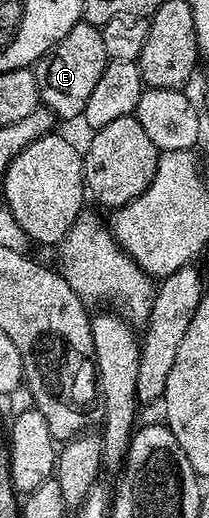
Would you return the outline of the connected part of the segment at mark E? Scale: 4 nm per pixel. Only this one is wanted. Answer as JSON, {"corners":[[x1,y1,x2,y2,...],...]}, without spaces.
{"corners":[[81,20,45,57,40,58,34,66,38,79,38,91,43,108,48,109,57,119,64,117,72,121,81,116,90,100,90,94,102,79,102,71,106,71,109,60,106,55,106,46,102,43,99,25,91,25,89,21]]}

